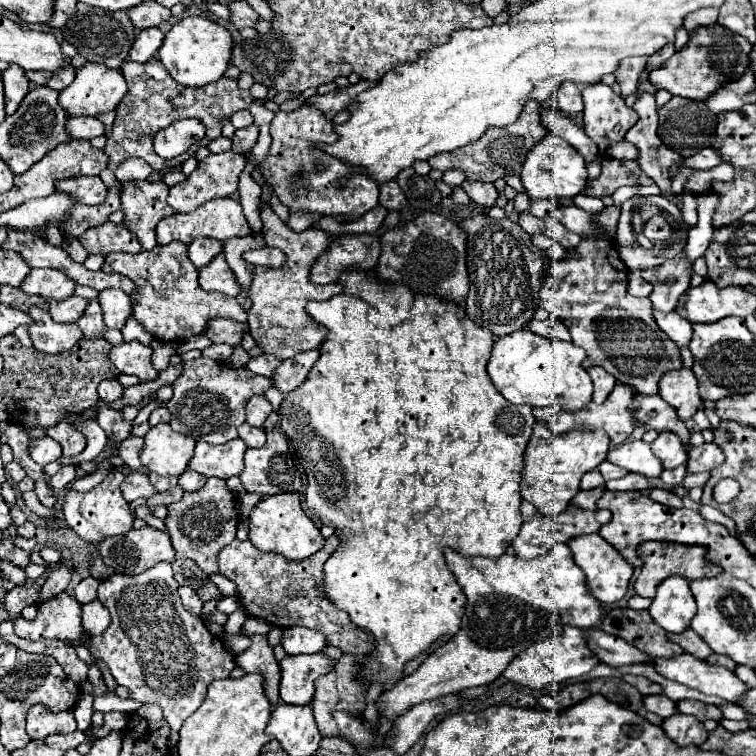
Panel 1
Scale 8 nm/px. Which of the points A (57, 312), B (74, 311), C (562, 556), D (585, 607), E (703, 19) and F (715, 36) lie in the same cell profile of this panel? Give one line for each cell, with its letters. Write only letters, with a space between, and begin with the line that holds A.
A B
C D
E
F

